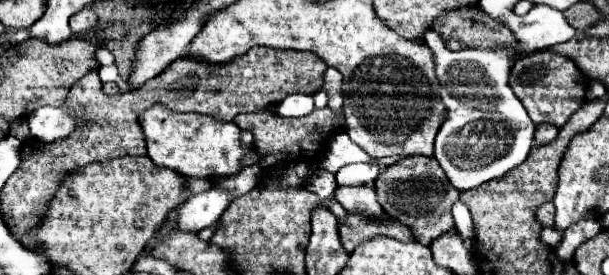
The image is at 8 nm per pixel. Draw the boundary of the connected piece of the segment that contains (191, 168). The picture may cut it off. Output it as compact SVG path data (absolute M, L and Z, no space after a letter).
M152 105L140 115L140 125L146 135L146 145L148 145L148 157L152 159L154 165L166 167L176 171L178 175L184 177L200 177L200 179L210 179L210 177L226 177L226 175L238 175L242 171L242 159L246 153L252 153L252 147L246 147L240 139L242 129L236 123L224 123L220 119L214 119L210 115L200 115L200 113L172 113L166 105Z

